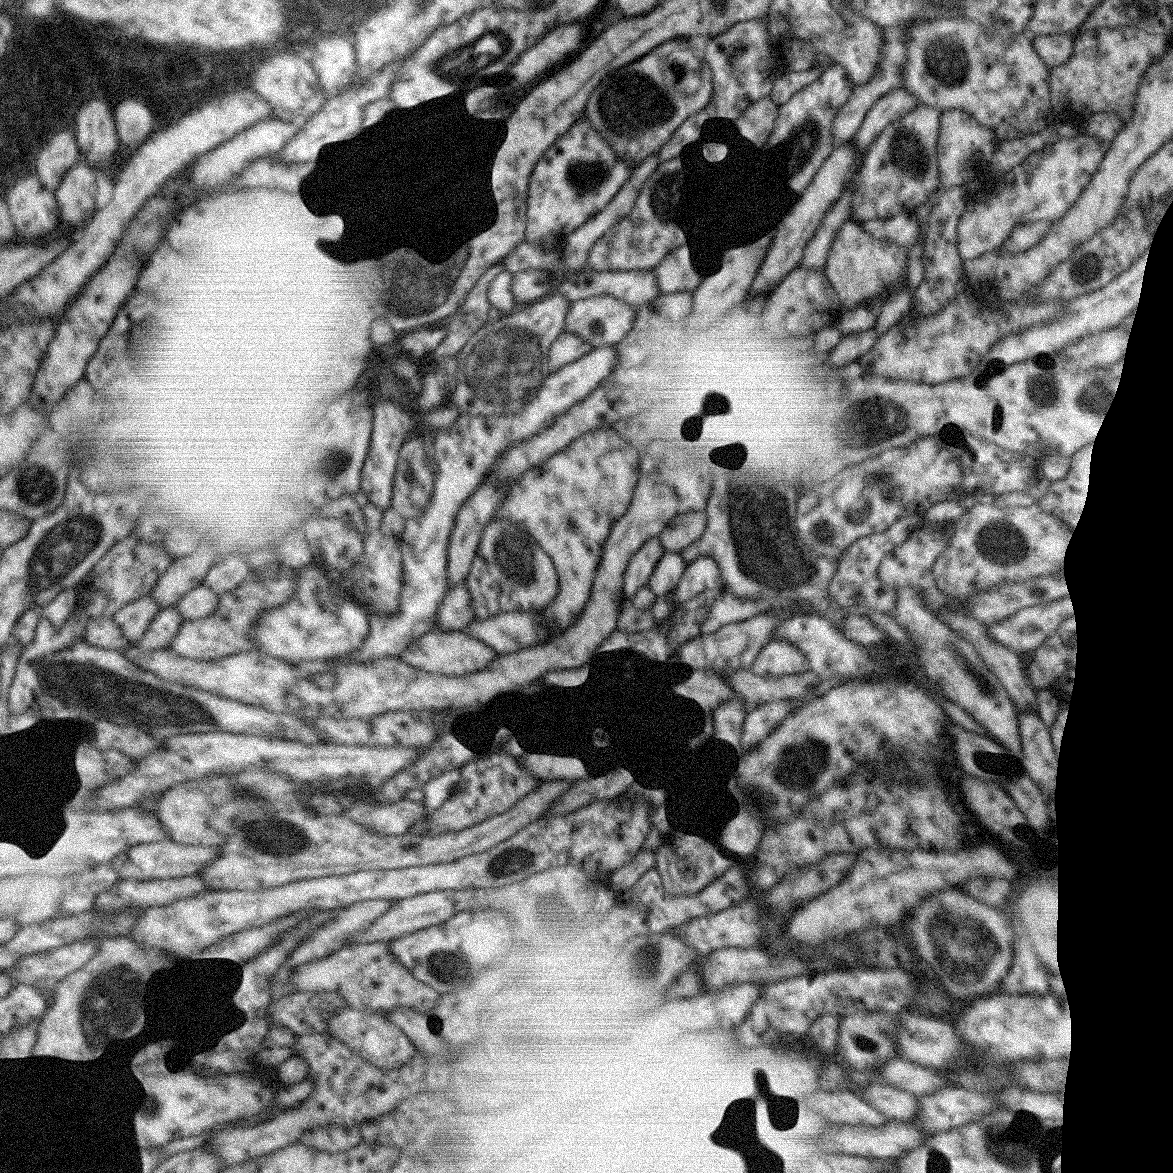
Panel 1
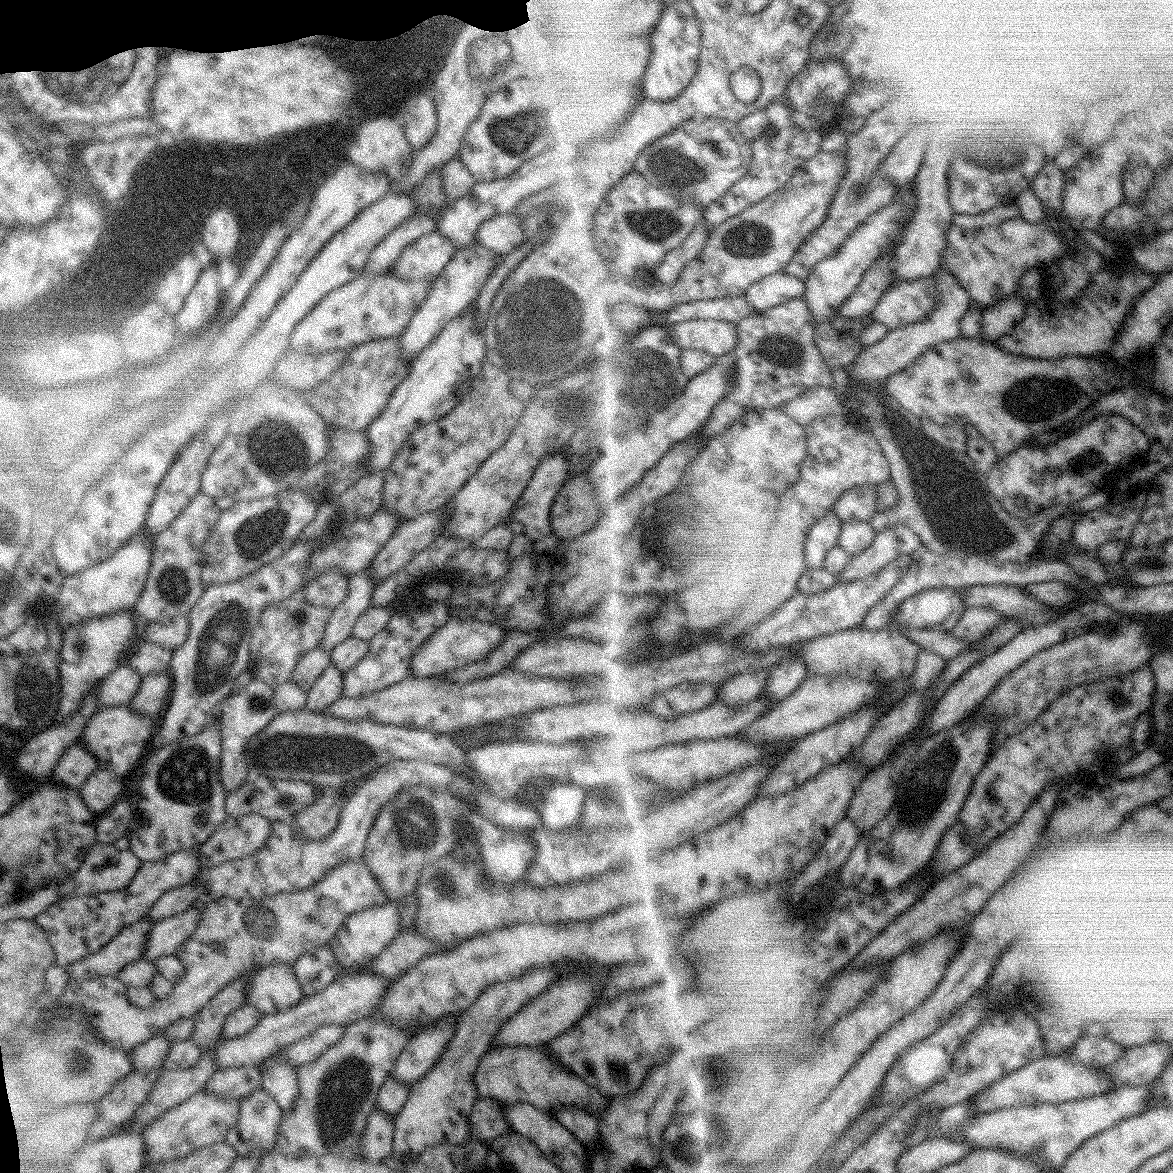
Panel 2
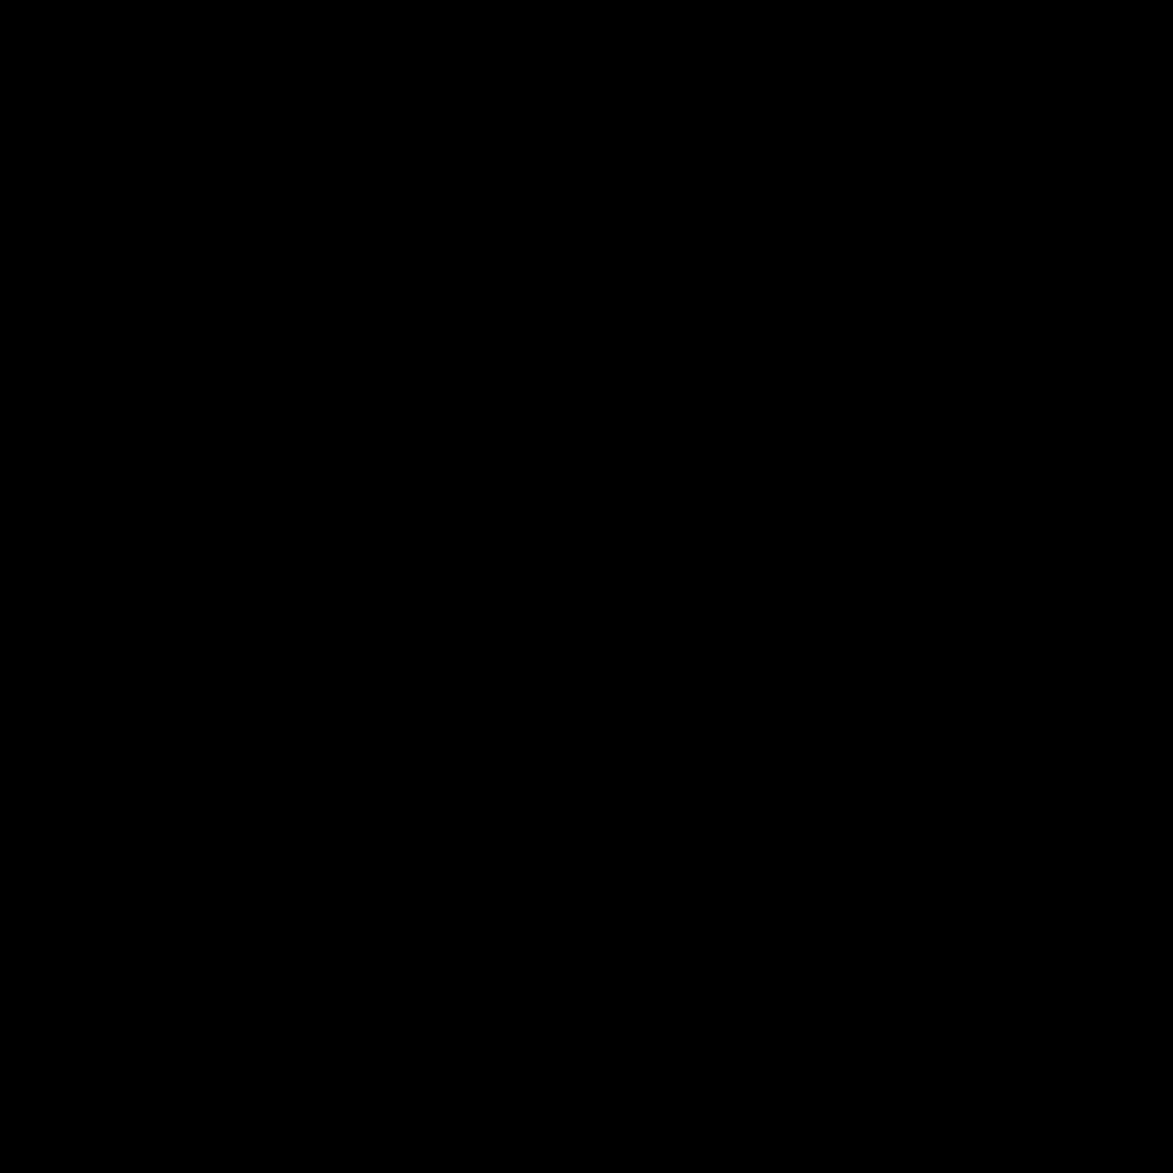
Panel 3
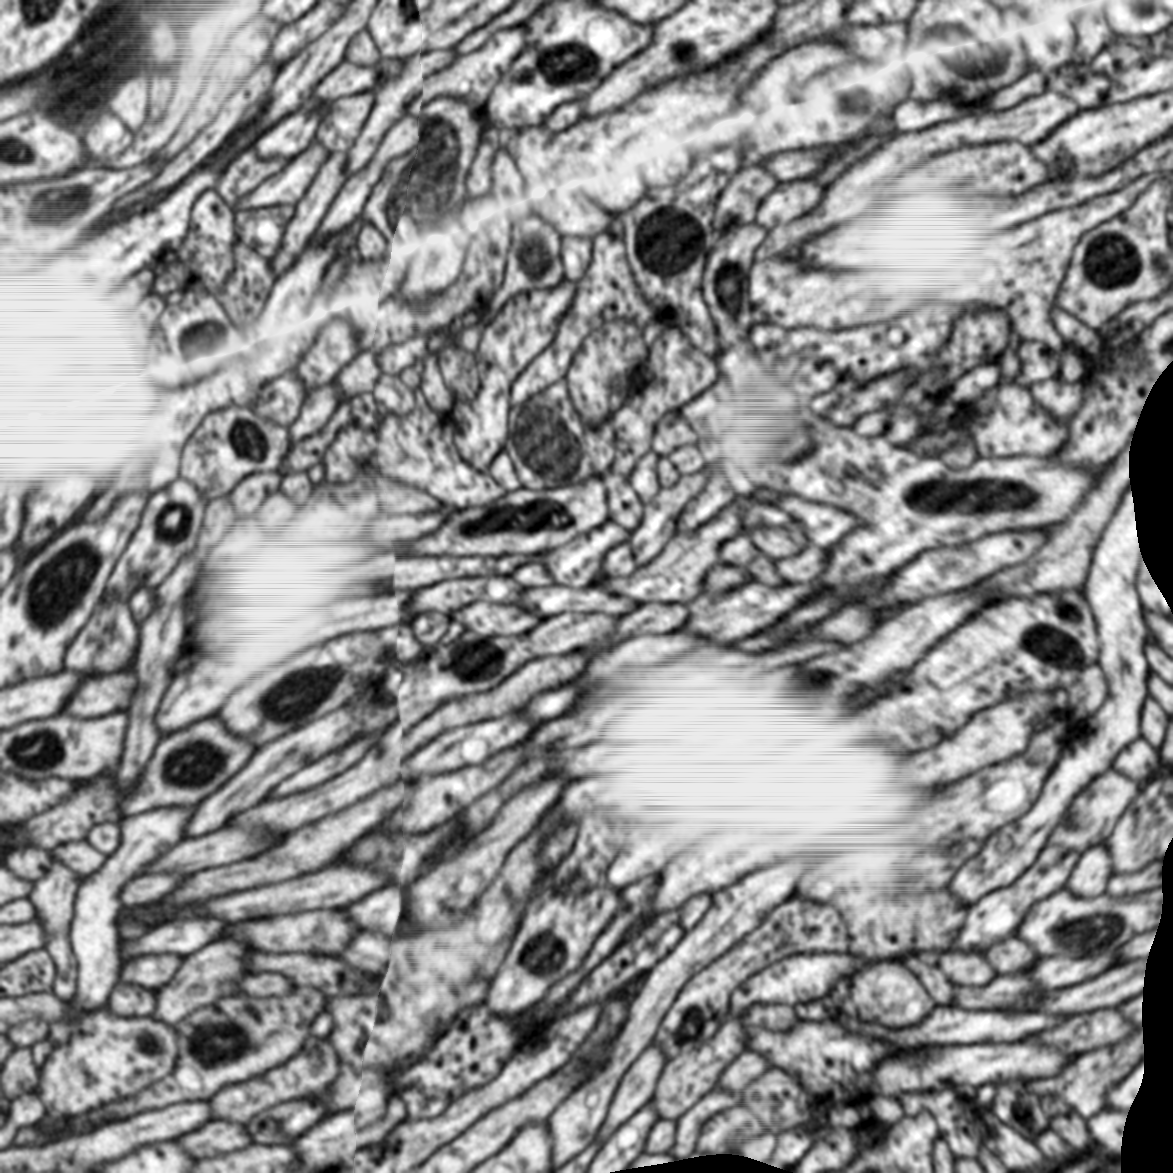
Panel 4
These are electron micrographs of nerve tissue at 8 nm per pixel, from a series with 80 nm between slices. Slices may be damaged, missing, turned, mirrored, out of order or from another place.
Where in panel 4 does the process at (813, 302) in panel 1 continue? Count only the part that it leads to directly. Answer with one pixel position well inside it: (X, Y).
(788, 200)

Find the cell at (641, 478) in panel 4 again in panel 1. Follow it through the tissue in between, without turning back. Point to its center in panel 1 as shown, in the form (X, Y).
(640, 569)

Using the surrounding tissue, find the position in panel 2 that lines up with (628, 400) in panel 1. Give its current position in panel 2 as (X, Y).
(775, 387)

